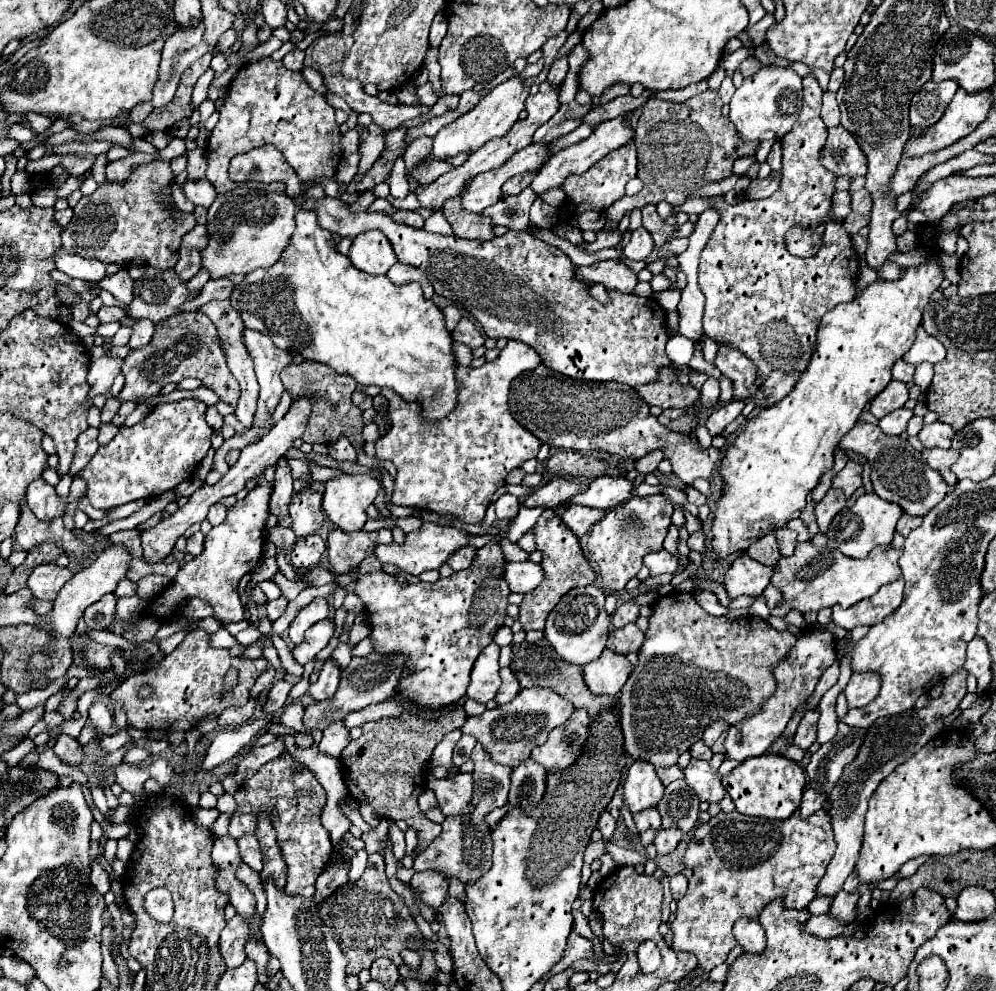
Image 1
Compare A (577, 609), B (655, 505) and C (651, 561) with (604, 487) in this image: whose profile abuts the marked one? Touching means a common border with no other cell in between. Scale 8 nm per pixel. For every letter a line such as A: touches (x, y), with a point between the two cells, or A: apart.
A: apart
B: touches (620, 504)
C: apart

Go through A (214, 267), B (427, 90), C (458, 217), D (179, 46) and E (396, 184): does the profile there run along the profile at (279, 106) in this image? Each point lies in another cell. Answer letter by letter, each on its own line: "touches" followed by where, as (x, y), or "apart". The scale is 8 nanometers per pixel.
A: touches (230, 190)
B: apart
C: apart
D: apart
E: apart

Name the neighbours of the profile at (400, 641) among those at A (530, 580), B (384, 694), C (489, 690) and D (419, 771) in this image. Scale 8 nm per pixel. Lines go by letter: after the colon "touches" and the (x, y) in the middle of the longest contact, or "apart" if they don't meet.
A: touches (505, 579)
B: touches (403, 665)
C: touches (473, 665)
D: touches (431, 709)

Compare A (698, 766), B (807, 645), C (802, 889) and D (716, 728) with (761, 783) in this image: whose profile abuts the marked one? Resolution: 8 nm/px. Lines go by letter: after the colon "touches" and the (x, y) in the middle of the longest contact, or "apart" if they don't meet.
A: touches (723, 785)
B: touches (753, 757)
C: touches (763, 817)
D: apart

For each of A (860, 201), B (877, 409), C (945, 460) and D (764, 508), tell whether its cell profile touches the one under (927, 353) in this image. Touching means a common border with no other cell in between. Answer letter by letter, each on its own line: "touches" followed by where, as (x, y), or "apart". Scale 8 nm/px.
A: apart
B: apart
C: apart
D: touches (913, 342)

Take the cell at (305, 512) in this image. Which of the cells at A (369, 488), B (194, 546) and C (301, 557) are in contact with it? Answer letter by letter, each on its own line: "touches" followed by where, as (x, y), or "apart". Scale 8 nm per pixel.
A: touches (322, 506)
B: apart
C: touches (307, 535)

